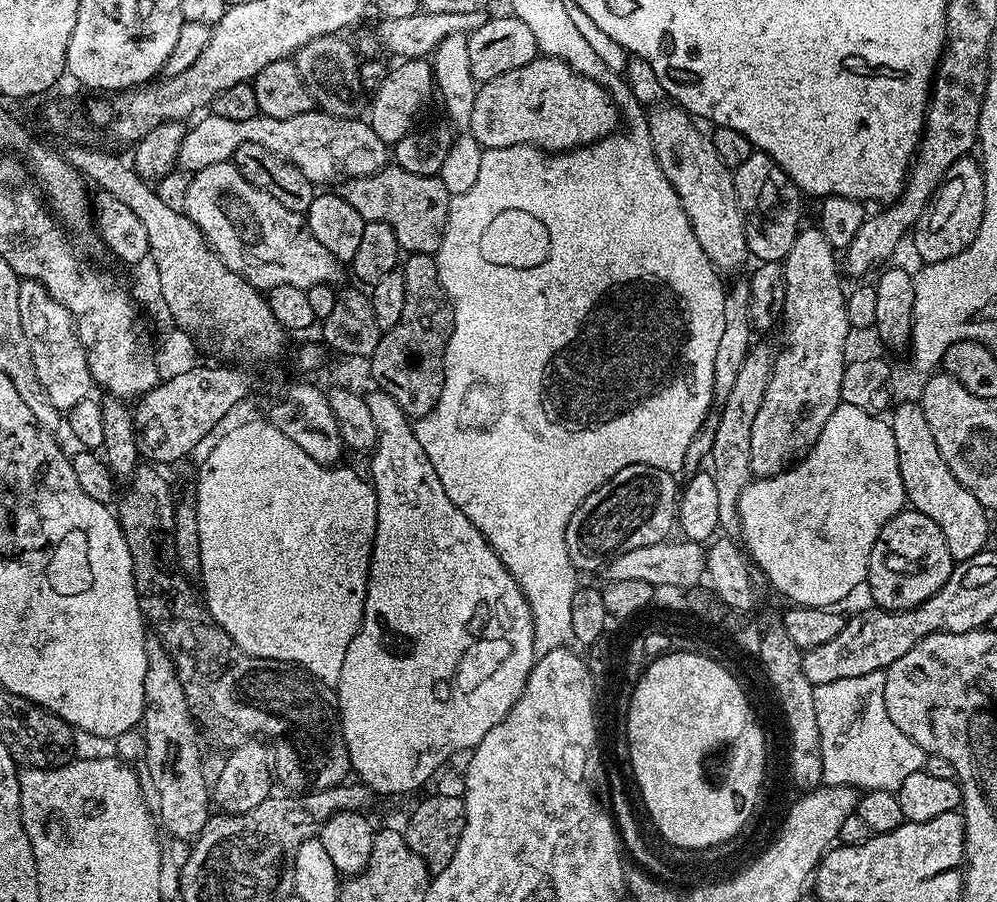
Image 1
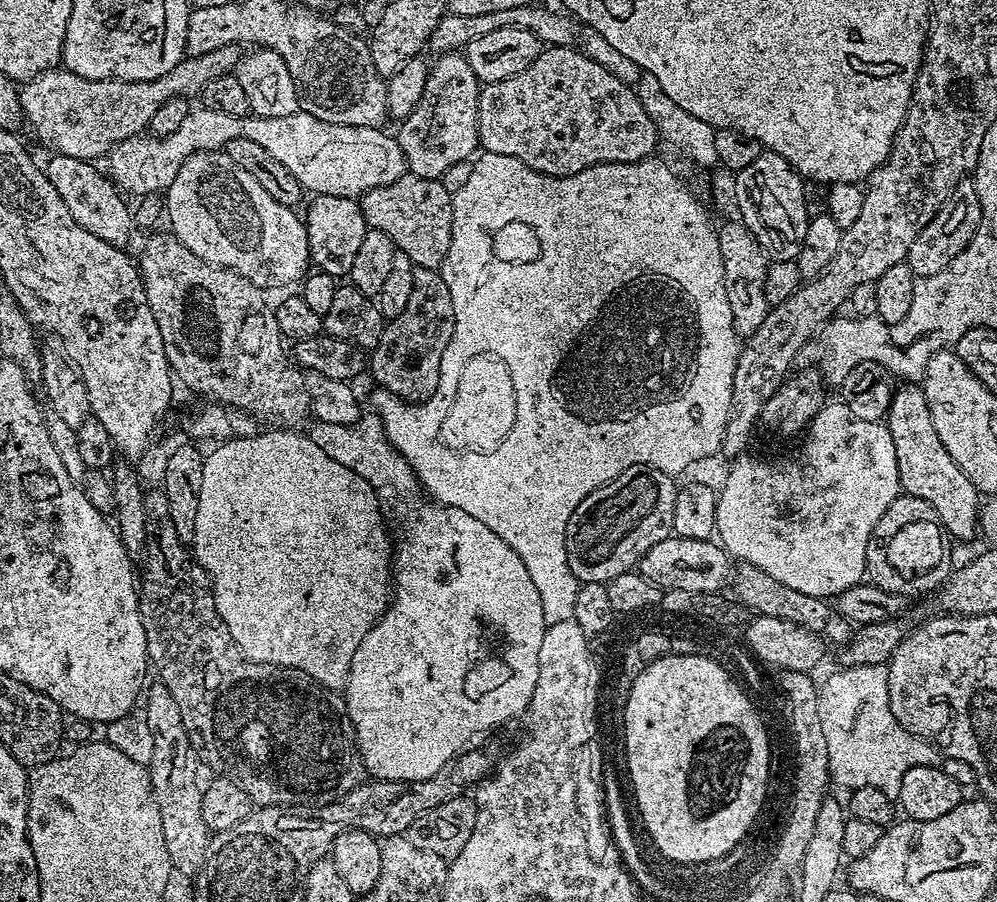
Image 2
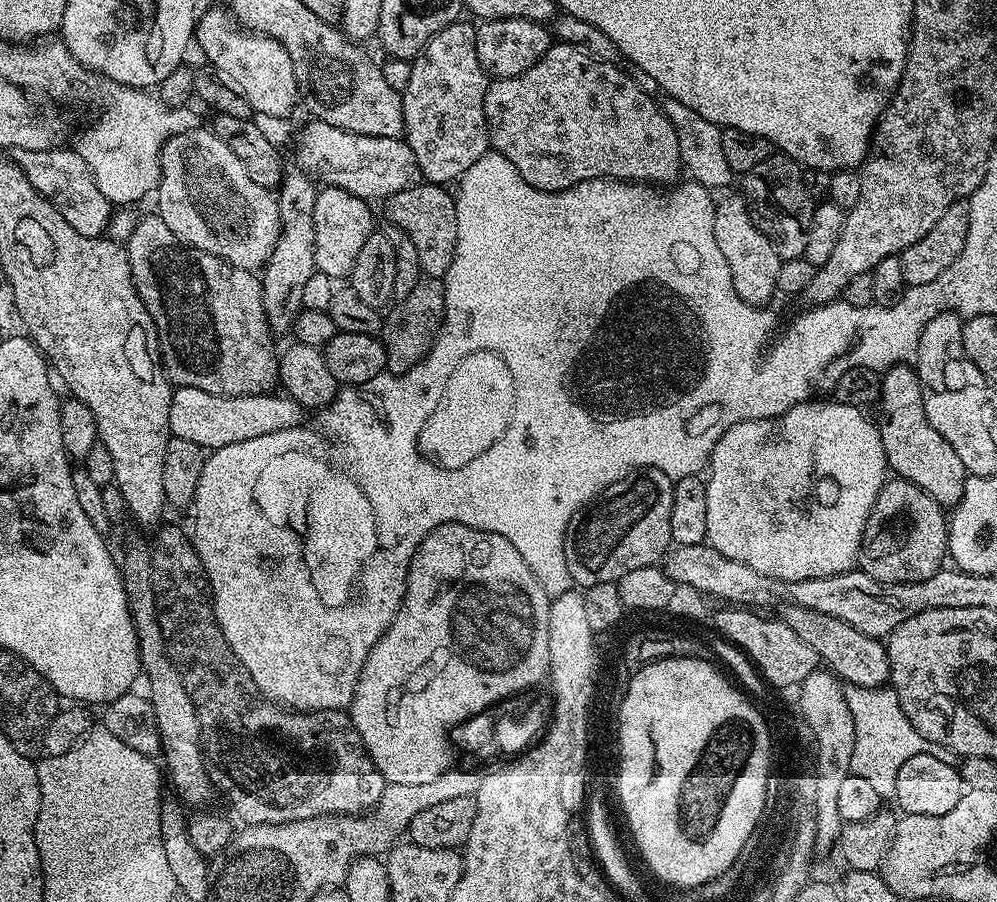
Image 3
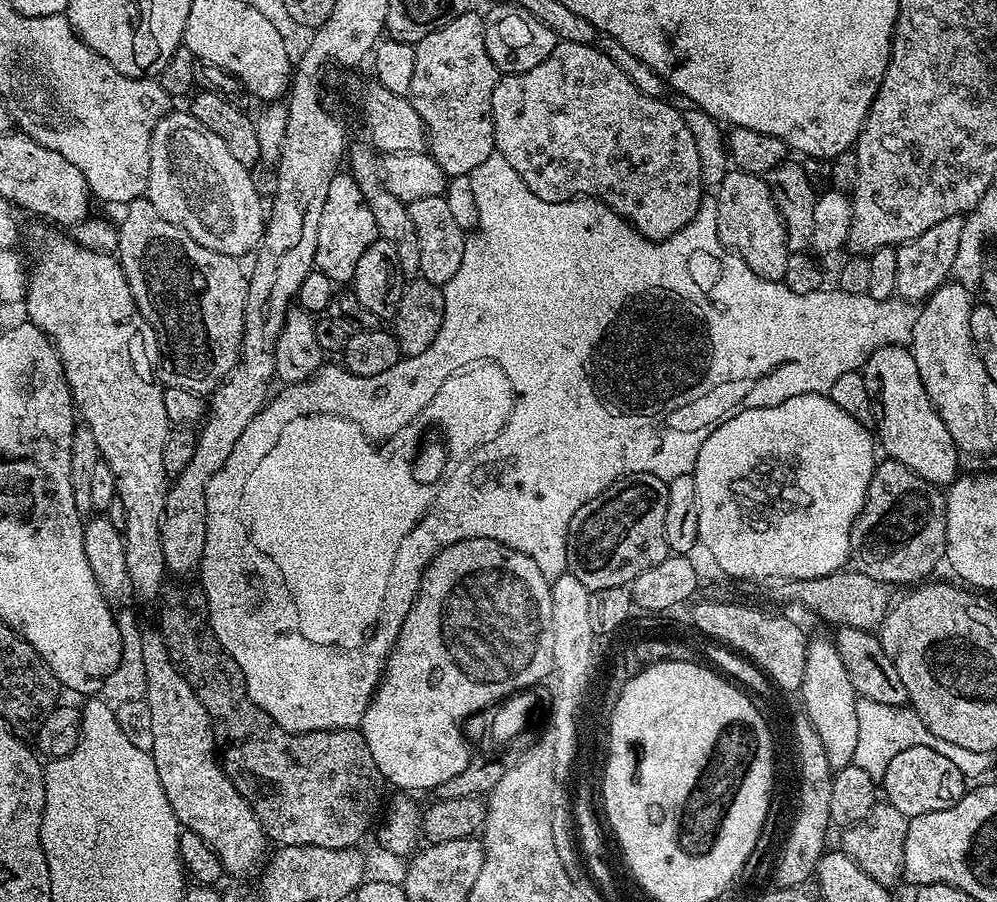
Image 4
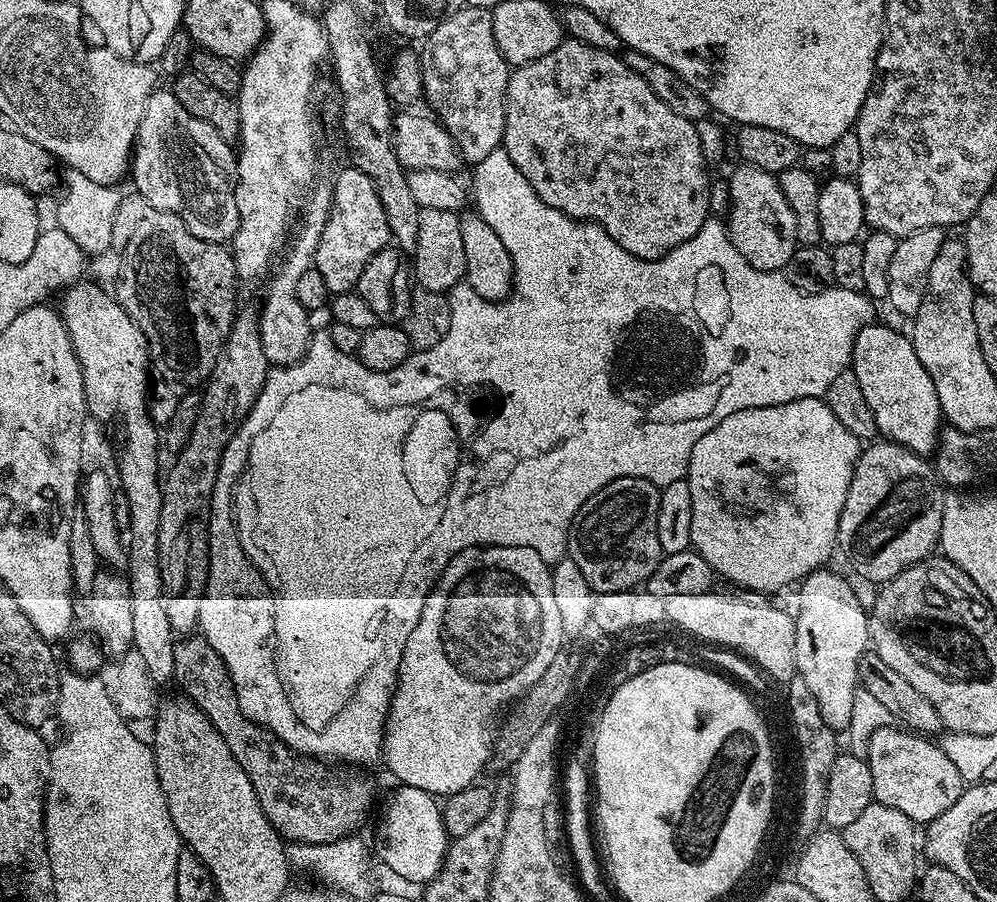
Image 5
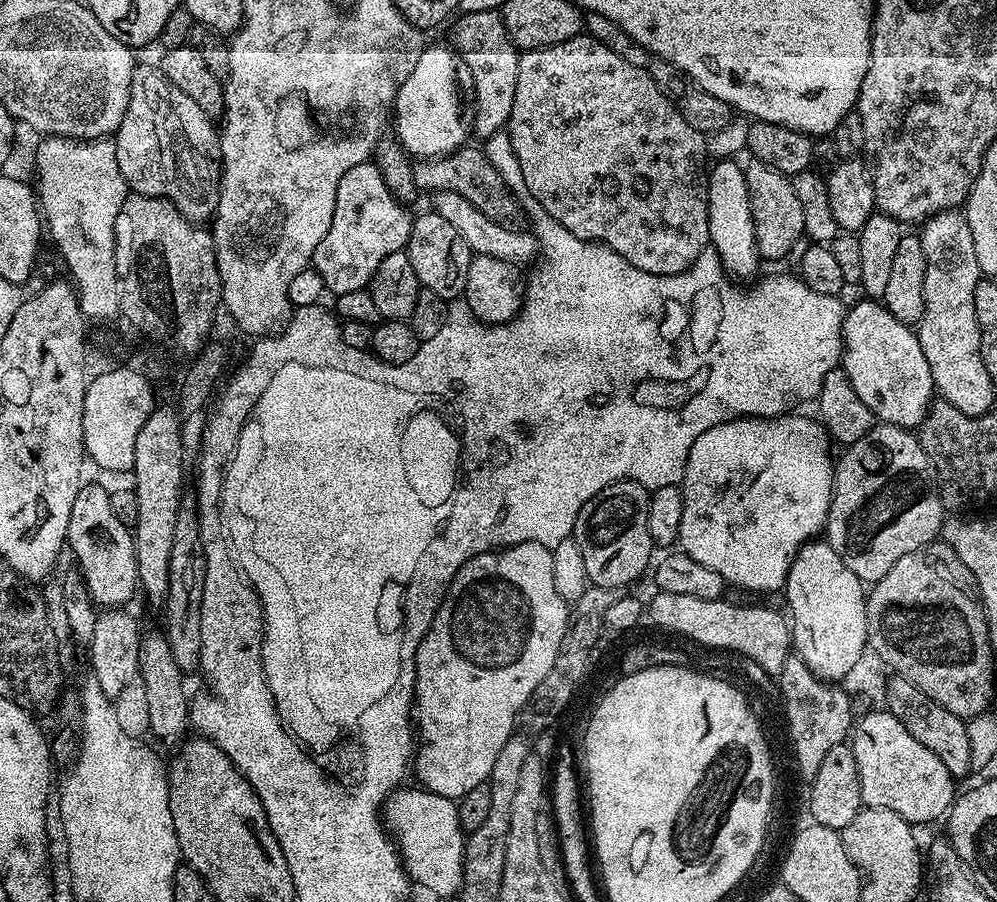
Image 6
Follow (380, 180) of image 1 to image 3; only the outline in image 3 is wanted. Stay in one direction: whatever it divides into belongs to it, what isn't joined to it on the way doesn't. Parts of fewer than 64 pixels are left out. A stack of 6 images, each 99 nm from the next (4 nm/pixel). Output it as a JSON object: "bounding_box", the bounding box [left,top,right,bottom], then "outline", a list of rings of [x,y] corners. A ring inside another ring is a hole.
{"bounding_box":[386,182,458,278],"outline":[[[427,182],[411,184],[406,190],[388,197],[386,207],[391,223],[410,234],[410,242],[418,249],[421,273],[428,278],[442,278],[454,262],[458,238],[458,214],[453,193],[447,187]]]}

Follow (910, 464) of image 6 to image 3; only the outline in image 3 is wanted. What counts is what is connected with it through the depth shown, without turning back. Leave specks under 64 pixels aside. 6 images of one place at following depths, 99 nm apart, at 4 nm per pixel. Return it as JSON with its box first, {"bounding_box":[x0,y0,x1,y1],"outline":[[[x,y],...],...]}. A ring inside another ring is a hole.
{"bounding_box":[859,479,948,584],"outline":[[[885,479],[862,534],[859,571],[887,584],[922,582],[922,578],[930,578],[930,574],[939,572],[945,563],[948,527],[945,509],[930,498],[926,490],[914,486],[909,480]]]}

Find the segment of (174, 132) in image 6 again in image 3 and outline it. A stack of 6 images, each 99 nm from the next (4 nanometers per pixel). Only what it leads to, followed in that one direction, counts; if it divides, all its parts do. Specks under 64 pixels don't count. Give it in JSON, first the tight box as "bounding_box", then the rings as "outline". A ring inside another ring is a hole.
{"bounding_box":[154,126,280,269],"outline":[[[204,126],[171,136],[164,143],[164,148],[160,151],[160,186],[154,193],[155,200],[160,207],[157,209],[162,222],[166,222],[173,237],[181,244],[214,254],[239,268],[263,269],[280,237],[276,196],[269,189],[258,186],[258,182],[246,174],[246,169],[242,162],[238,162],[234,150],[230,150],[222,138]]]}

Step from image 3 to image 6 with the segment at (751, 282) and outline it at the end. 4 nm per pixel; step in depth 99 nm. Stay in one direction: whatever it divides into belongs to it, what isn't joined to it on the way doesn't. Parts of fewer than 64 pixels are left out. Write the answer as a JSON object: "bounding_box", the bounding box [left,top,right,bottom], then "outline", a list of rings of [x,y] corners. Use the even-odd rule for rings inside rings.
{"bounding_box":[744,159,804,261],"outline":[[[749,159],[747,163],[744,177],[750,194],[756,249],[765,261],[780,260],[804,236],[802,205],[798,202],[798,194],[794,194],[794,186],[789,177],[757,160]]]}

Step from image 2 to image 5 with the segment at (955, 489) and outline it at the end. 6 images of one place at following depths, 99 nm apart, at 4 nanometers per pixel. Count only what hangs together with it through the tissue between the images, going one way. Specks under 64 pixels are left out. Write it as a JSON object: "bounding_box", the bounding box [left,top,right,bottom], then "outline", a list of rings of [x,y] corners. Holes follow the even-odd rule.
{"bounding_box":[850,324,942,457],"outline":[[[865,324],[854,340],[850,371],[858,378],[870,410],[874,410],[877,433],[922,457],[931,457],[940,440],[942,413],[938,390],[934,390],[926,366],[918,362],[911,339],[888,324]]]}

